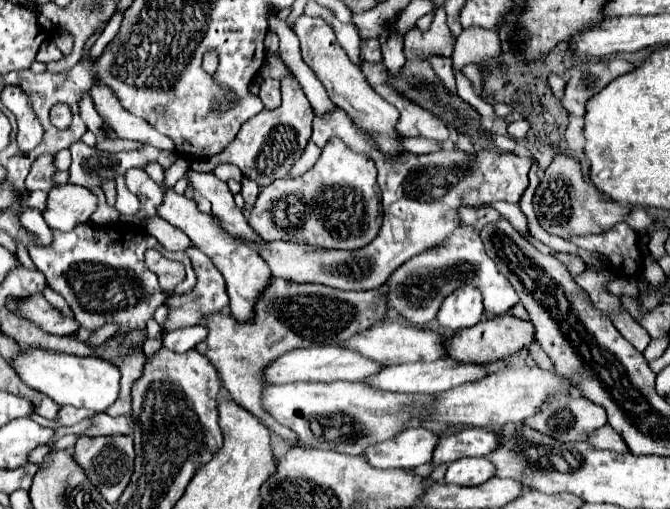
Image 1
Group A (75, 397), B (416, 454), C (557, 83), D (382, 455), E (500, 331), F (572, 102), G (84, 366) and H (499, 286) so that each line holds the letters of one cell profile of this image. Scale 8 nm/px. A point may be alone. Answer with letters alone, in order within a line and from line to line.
A G
B D
C
E
F
H

